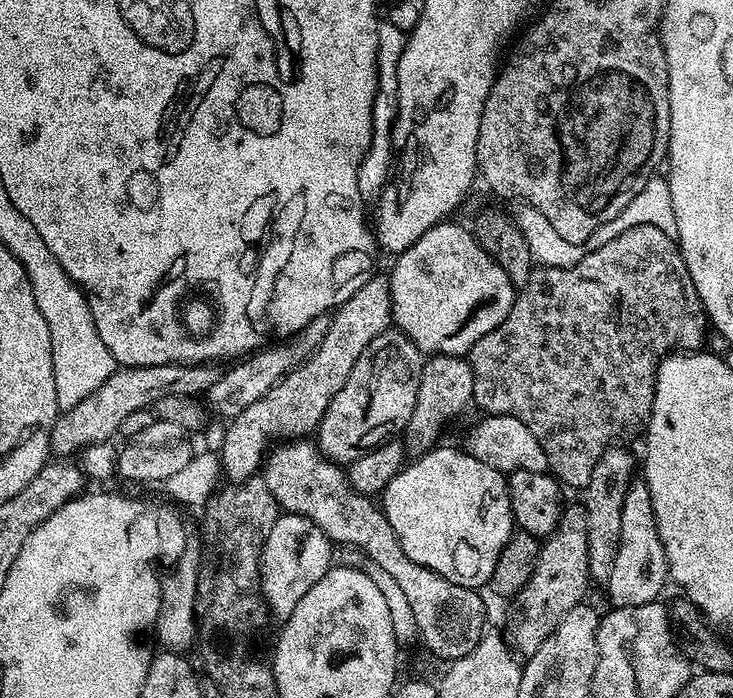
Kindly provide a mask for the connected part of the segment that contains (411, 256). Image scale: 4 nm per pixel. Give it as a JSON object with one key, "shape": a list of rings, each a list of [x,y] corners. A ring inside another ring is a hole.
{"shape":[[[441,222],[436,224],[430,230],[426,230],[426,234],[422,234],[422,238],[418,238],[418,242],[414,242],[405,252],[399,253],[395,257],[396,265],[392,268],[392,276],[387,277],[389,286],[389,294],[392,299],[392,324],[401,332],[412,339],[419,346],[421,353],[436,355],[452,355],[461,356],[471,352],[474,342],[478,342],[478,338],[482,338],[486,334],[490,334],[490,330],[494,330],[506,318],[506,314],[510,314],[512,303],[516,300],[518,291],[517,285],[510,282],[510,278],[506,274],[506,270],[499,262],[488,253],[480,243],[476,241],[475,231],[471,227],[463,228],[460,224],[452,224],[453,222]]]}

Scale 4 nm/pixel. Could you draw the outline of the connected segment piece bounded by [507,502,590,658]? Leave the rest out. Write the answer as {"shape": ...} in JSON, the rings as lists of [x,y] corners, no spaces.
{"shape":[[[569,503],[561,514],[556,529],[541,543],[540,553],[534,562],[534,570],[530,574],[530,582],[520,593],[511,597],[512,613],[508,616],[509,633],[507,632],[511,647],[521,657],[532,656],[534,650],[538,650],[538,646],[542,646],[542,642],[546,642],[546,638],[554,634],[558,622],[566,618],[566,613],[574,610],[574,606],[578,606],[585,599],[584,591],[587,590],[588,584],[590,585],[587,568],[587,514],[584,513],[583,503]]]}

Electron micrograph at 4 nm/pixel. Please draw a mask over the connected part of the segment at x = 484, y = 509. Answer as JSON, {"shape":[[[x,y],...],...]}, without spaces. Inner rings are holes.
{"shape":[[[437,446],[430,452],[417,455],[416,461],[405,463],[400,472],[385,486],[382,511],[390,522],[406,558],[434,570],[442,579],[451,584],[477,590],[487,585],[494,574],[494,562],[502,554],[502,546],[514,531],[510,494],[505,473],[478,462],[467,450]]]}

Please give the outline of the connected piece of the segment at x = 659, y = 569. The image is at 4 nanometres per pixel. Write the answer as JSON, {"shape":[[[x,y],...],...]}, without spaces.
{"shape":[[[643,479],[631,481],[622,502],[621,538],[617,544],[617,554],[613,569],[606,583],[612,608],[629,608],[642,606],[661,599],[660,591],[664,583],[669,583],[668,563],[662,546],[662,538],[658,538],[658,526],[654,518],[654,506],[650,502],[650,490]]]}

